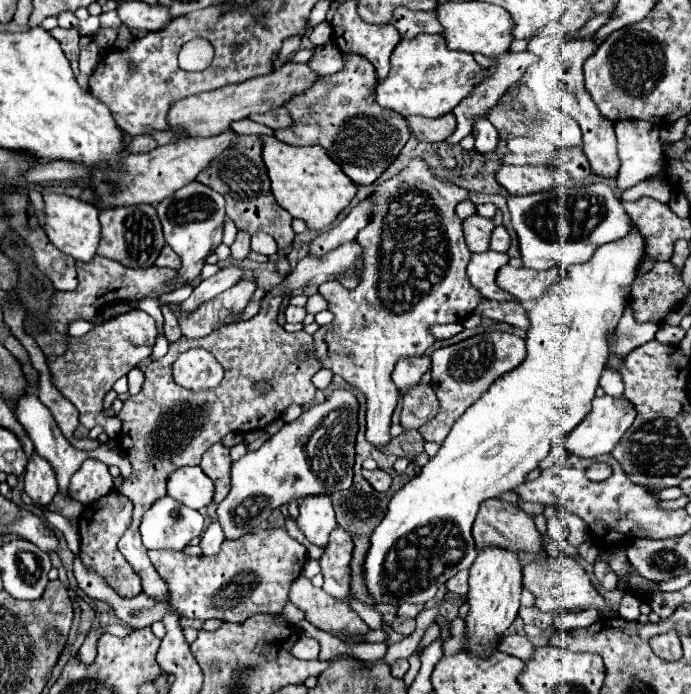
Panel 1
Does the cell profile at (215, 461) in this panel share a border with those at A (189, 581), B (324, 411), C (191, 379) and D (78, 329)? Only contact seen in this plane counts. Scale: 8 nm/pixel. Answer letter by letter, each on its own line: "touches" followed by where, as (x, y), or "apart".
A: apart
B: touches (230, 483)
C: apart
D: apart

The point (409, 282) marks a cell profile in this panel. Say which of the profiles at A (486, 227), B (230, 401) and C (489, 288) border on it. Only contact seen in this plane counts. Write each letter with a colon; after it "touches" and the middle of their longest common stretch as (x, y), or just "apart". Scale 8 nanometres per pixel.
A: touches (465, 239)
B: touches (362, 256)
C: touches (469, 279)

